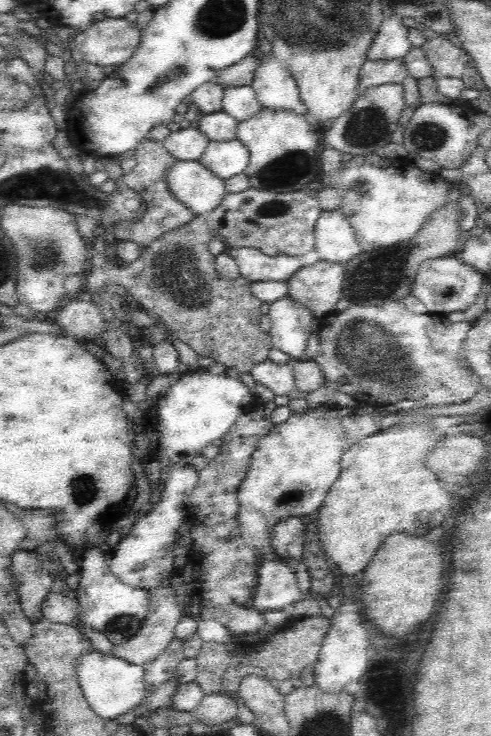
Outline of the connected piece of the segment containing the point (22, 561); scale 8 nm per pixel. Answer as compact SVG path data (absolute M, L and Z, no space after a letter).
M18 548L11 558L12 574L18 581L18 596L24 614L35 623L44 617L42 604L53 587L50 573L43 570L41 554Z

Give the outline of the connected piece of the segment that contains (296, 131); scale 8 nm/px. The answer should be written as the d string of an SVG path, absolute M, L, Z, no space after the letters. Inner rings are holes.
M261 107L254 116L238 123L236 139L248 149L249 161L243 173L254 188L294 192L306 188L320 172L318 150L323 142L318 138L316 127L308 122L305 115Z

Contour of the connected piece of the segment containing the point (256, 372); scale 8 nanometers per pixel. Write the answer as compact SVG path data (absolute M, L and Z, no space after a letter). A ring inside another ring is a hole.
M267 359L253 366L250 373L256 383L270 388L275 396L292 396L295 394L292 367L295 363L295 360L291 360L288 364L275 364Z

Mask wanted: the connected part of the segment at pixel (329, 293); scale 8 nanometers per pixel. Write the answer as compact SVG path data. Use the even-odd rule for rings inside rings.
M318 260L314 264L302 266L288 278L288 293L290 298L297 304L302 304L313 316L326 316L330 310L336 308L336 302L342 298L342 280L344 280L344 264L334 264Z

